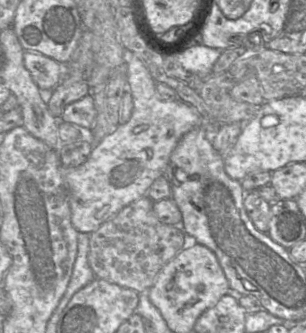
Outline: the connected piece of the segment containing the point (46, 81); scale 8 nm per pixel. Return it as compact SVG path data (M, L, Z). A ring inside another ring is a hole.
M24 50L24 65L39 89L50 93L63 79L63 64L37 51Z

